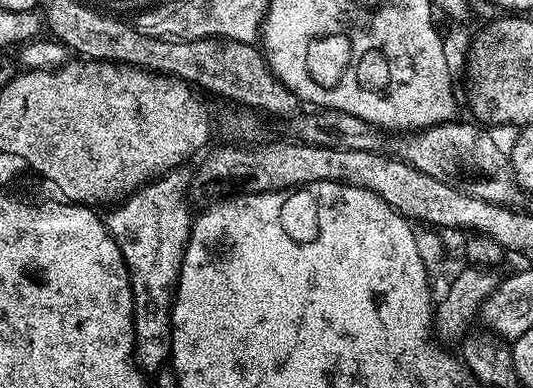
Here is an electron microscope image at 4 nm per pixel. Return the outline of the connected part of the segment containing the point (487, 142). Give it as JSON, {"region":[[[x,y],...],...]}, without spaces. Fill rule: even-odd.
{"region":[[[461,121],[443,122],[440,126],[431,126],[418,133],[414,137],[417,139],[413,142],[411,165],[419,172],[435,176],[435,180],[462,190],[464,194],[470,194],[479,200],[498,204],[508,203],[510,201],[508,198],[513,194],[515,171],[506,147],[501,147],[489,135],[492,133],[488,129],[472,121],[469,121],[470,123]]]}

